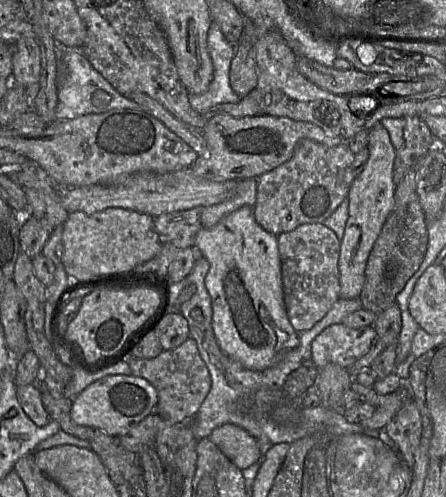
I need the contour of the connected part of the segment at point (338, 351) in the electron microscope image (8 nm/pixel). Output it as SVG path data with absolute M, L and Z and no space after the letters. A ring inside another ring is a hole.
M343 323L324 329L312 342L312 360L318 369L335 364L348 369L377 338L373 326L353 329Z

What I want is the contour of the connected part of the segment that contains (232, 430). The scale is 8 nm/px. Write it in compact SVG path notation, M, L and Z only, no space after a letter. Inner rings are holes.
M235 424L217 427L209 439L241 470L253 465L261 456L255 437Z

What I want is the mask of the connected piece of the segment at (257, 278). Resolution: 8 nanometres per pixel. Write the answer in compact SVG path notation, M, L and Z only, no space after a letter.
M243 206L210 228L197 233L195 248L209 263L205 287L212 301L212 329L220 349L230 358L250 370L273 366L283 353L298 346L299 333L292 327L287 315L281 274L277 236L264 230L256 221L254 208Z

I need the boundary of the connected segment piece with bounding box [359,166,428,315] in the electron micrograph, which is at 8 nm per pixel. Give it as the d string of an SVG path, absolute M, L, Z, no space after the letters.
M414 166L395 188L394 208L369 254L360 294L362 307L378 315L396 302L396 296L420 267L428 245L426 216L417 194Z

